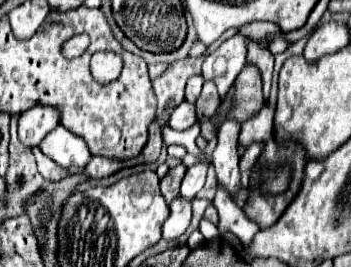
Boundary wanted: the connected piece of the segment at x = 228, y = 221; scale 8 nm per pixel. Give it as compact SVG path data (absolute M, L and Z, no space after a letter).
M218 185L216 187L216 197L214 197L214 207L218 209L218 215L220 215L220 223L218 223L218 229L220 229L220 235L224 233L224 229L228 231L234 231L236 237L242 241L244 247L250 245L252 237L256 235L256 231L260 229L258 225L254 225L244 213L242 209L232 201L232 197L228 195L228 191Z

